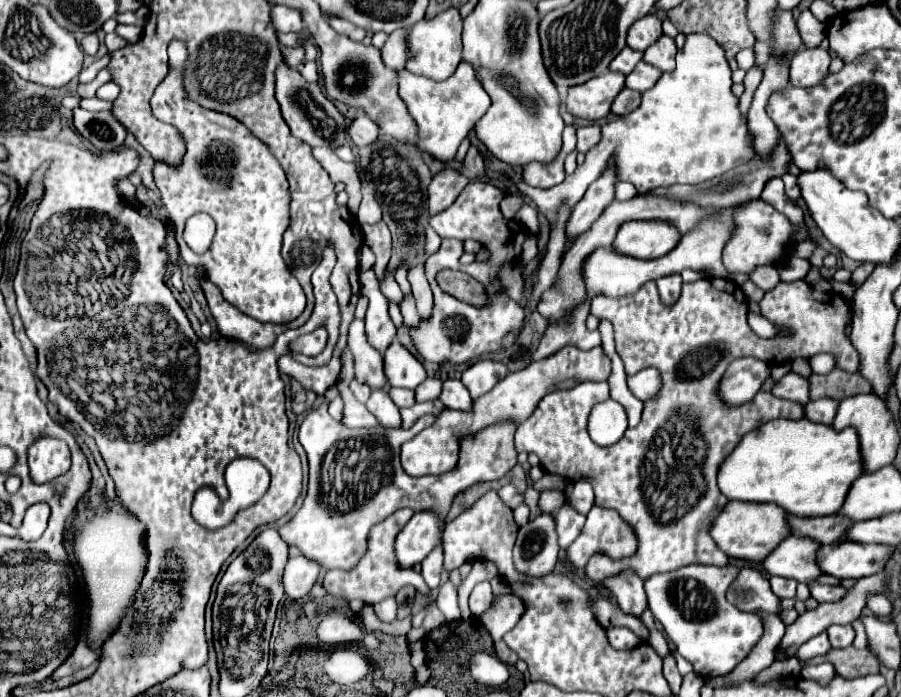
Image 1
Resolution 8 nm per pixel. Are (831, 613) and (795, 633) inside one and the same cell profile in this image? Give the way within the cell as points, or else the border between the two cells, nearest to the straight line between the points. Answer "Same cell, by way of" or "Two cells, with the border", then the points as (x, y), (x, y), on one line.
Same cell, by way of (811, 628)

